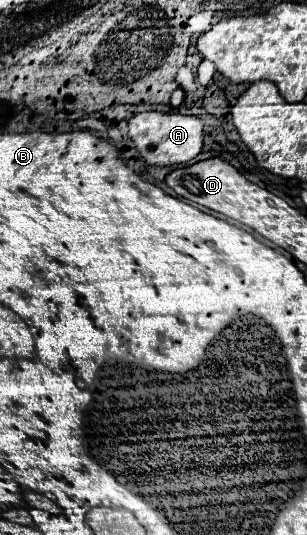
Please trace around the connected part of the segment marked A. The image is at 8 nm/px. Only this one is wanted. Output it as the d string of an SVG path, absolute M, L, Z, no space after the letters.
M146 111L138 113L128 121L128 135L134 141L134 147L150 165L180 165L194 159L204 145L204 125L198 117L180 115L180 113L158 113Z

